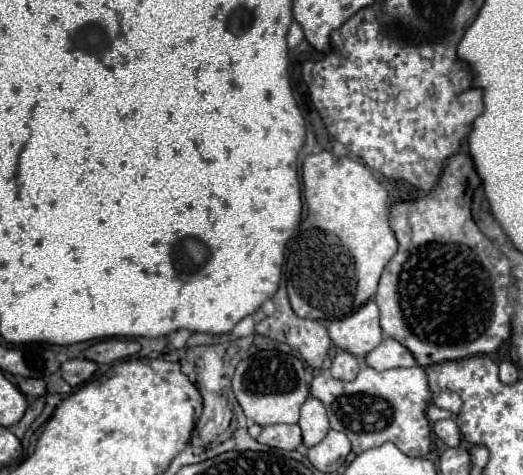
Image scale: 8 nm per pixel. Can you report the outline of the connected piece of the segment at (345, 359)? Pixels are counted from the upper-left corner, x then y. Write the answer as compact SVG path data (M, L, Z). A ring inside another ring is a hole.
M340 351L334 359L332 359L332 367L330 367L330 375L334 379L340 381L352 381L360 371L360 363L352 353Z

